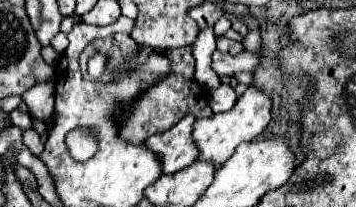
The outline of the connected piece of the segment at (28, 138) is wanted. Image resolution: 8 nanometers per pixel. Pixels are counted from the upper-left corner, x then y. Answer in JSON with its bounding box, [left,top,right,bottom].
[22,128,44,156]

